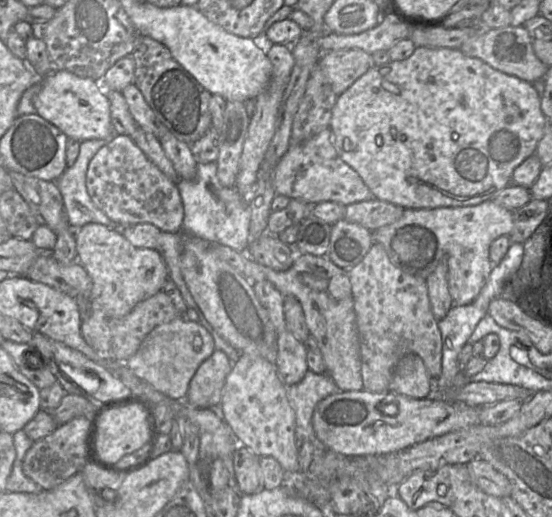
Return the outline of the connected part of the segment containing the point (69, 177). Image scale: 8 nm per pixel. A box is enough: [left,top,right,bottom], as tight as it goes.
[55,139,119,230]

